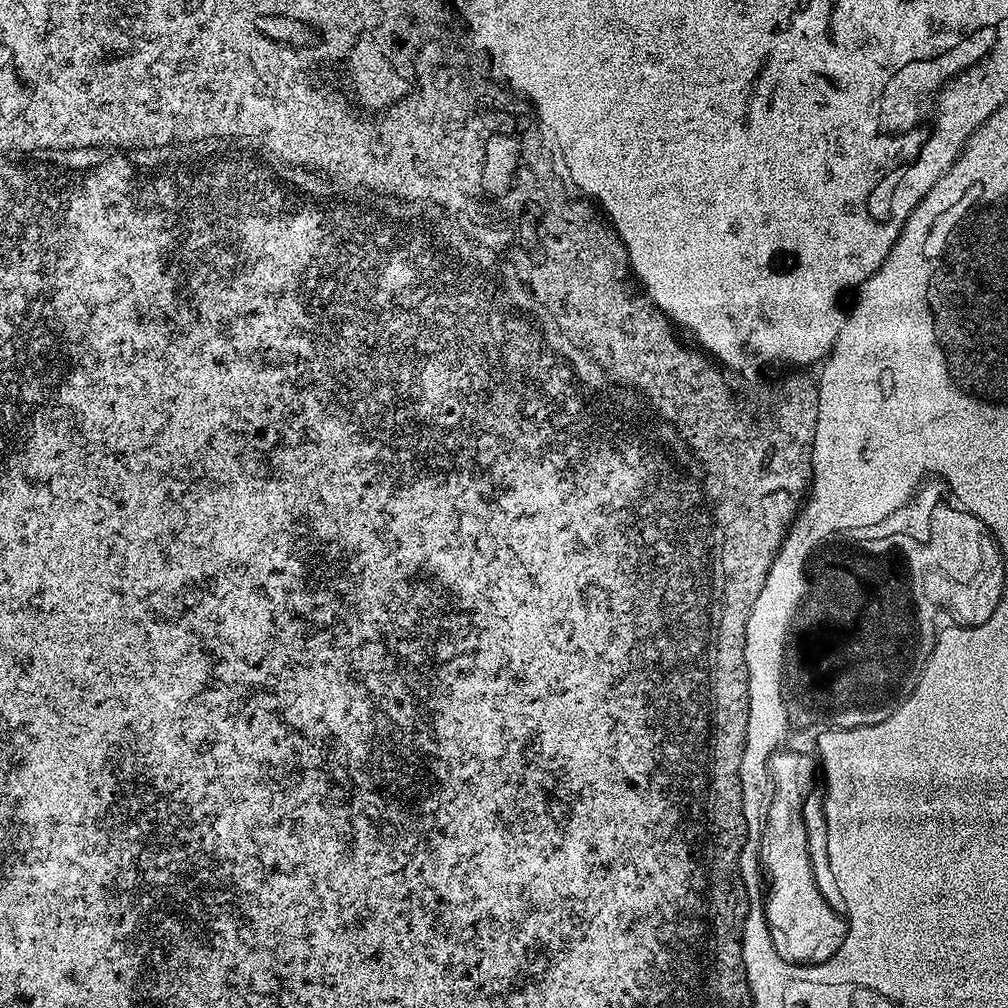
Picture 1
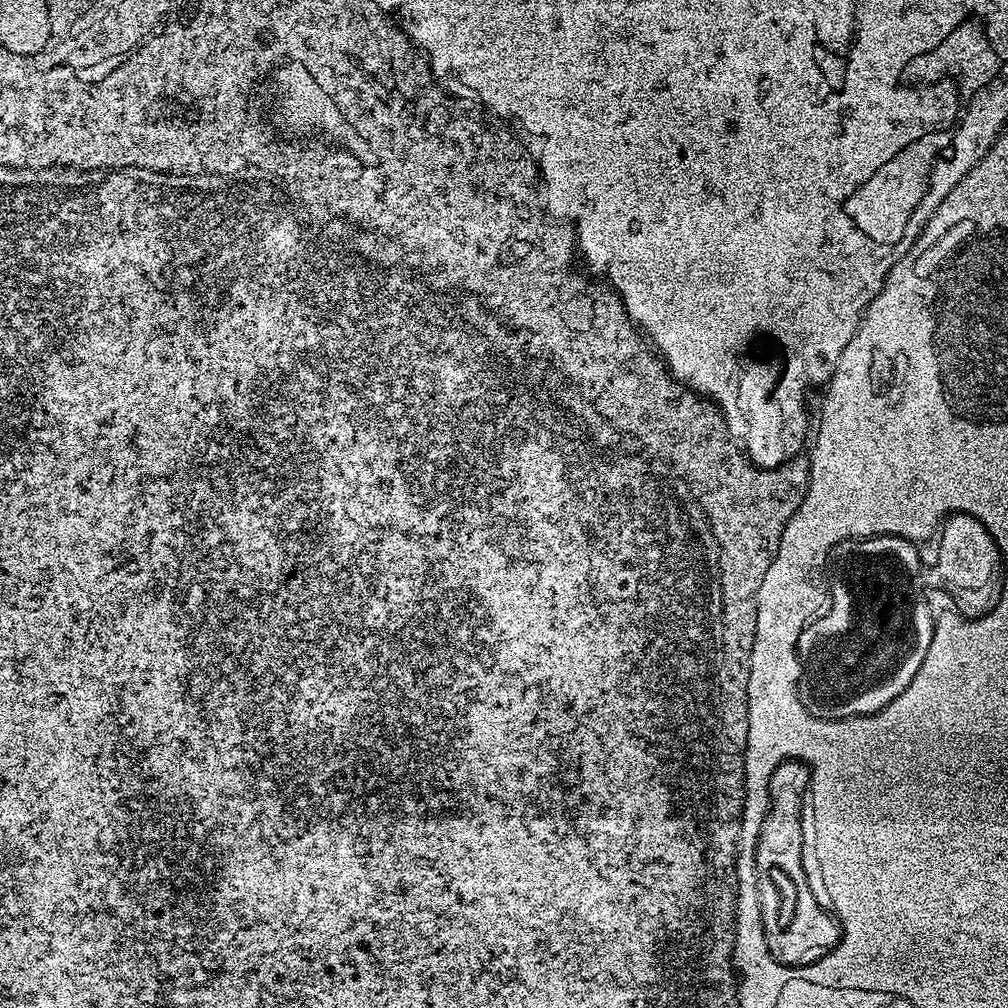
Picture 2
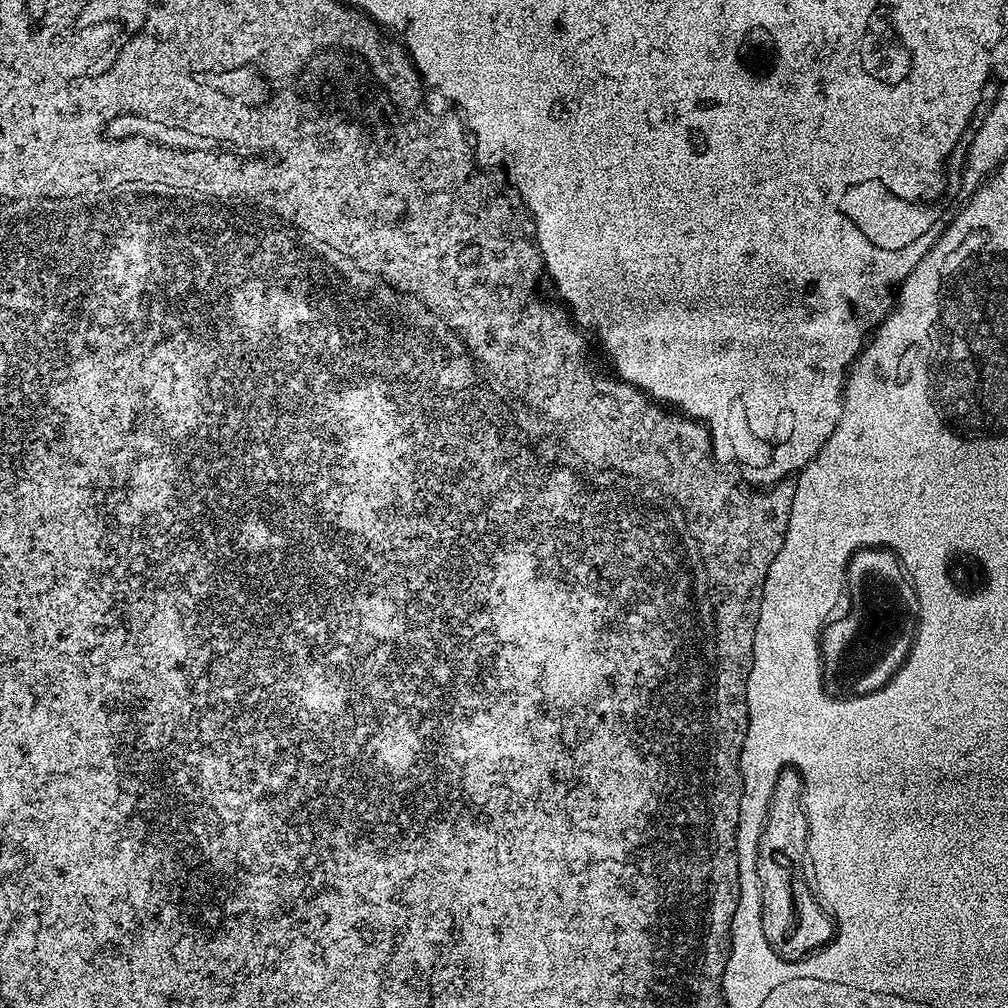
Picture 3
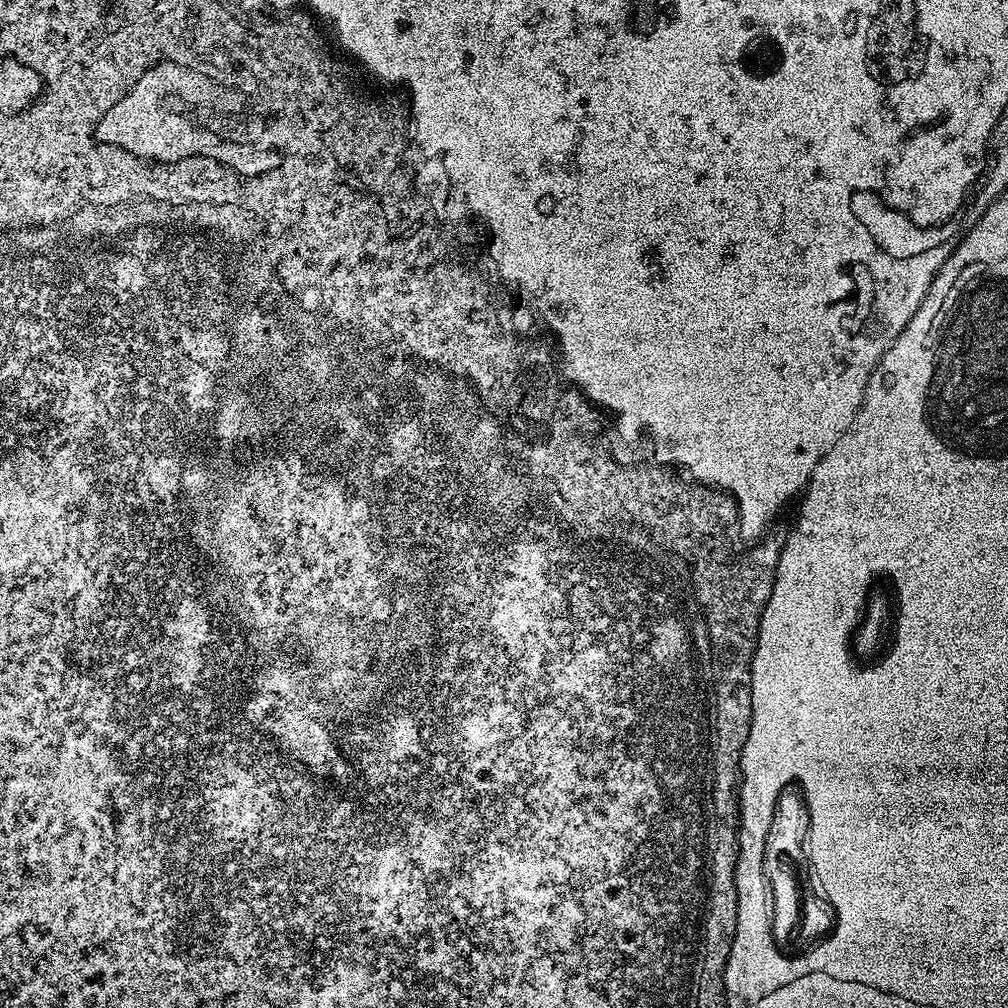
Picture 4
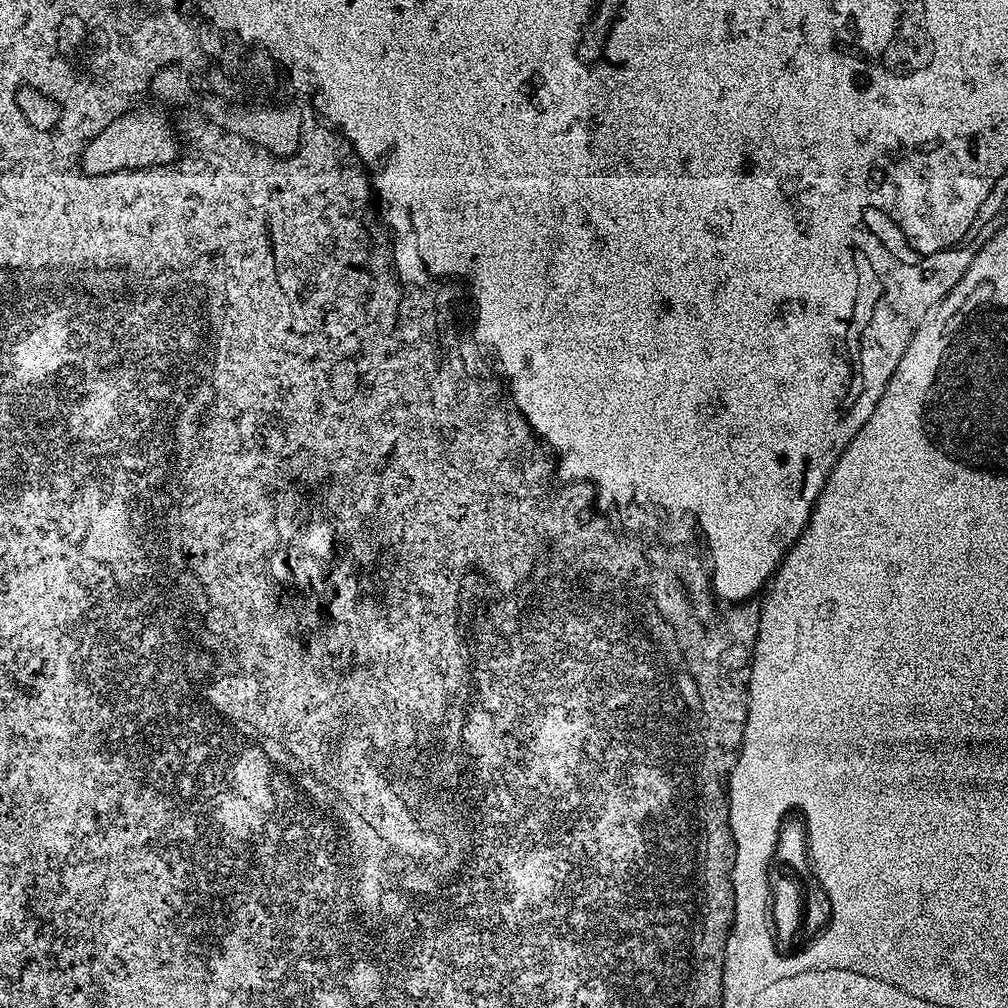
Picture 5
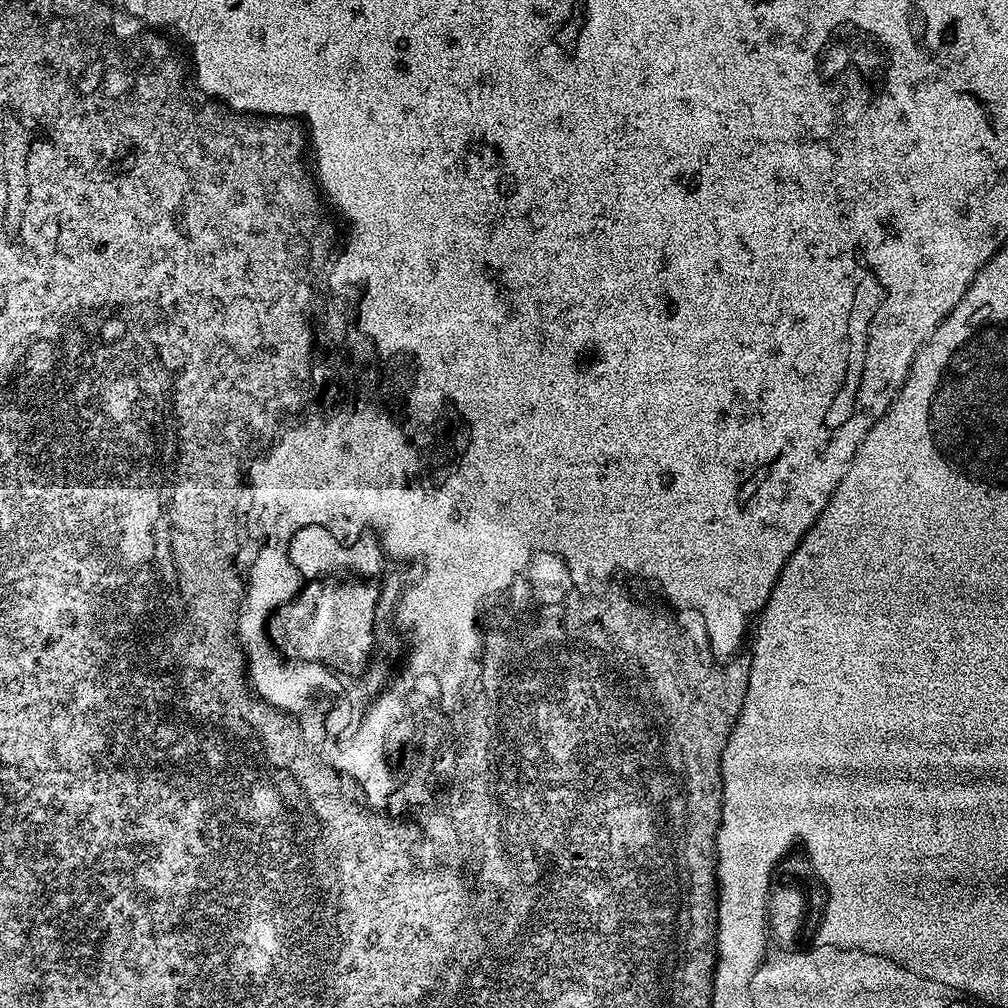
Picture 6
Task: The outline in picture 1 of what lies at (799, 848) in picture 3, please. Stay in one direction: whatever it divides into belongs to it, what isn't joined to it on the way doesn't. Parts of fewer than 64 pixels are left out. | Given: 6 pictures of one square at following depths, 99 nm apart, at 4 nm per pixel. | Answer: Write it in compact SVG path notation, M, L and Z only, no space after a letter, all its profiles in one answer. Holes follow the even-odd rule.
M777 750L768 759L770 799L768 815L764 818L758 851L763 871L766 873L766 895L764 913L769 924L785 924L788 920L833 920L841 923L837 909L828 905L820 893L816 872L812 869L812 852L808 849L808 824L804 821L804 795L818 780L816 771L806 766L808 754L793 750Z

